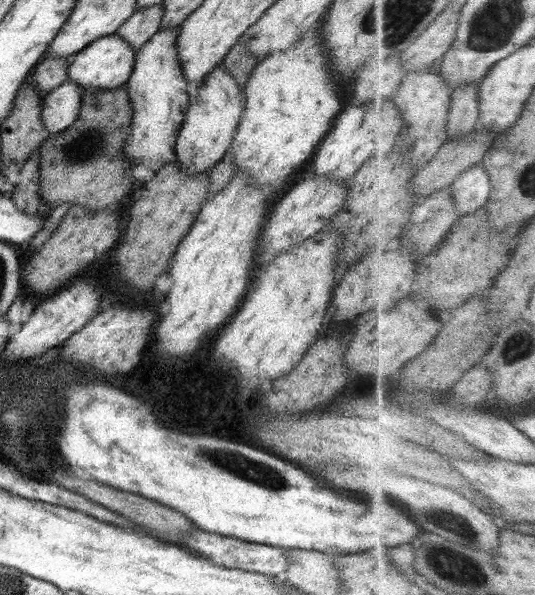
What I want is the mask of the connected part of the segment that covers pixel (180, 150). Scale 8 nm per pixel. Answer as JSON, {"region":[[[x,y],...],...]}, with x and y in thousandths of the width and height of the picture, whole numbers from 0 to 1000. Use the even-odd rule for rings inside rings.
{"region":[[[409,111],[394,118],[368,148],[353,153],[348,190],[329,232],[329,272],[351,291],[391,291],[430,250],[458,173],[447,150],[437,128]]]}

